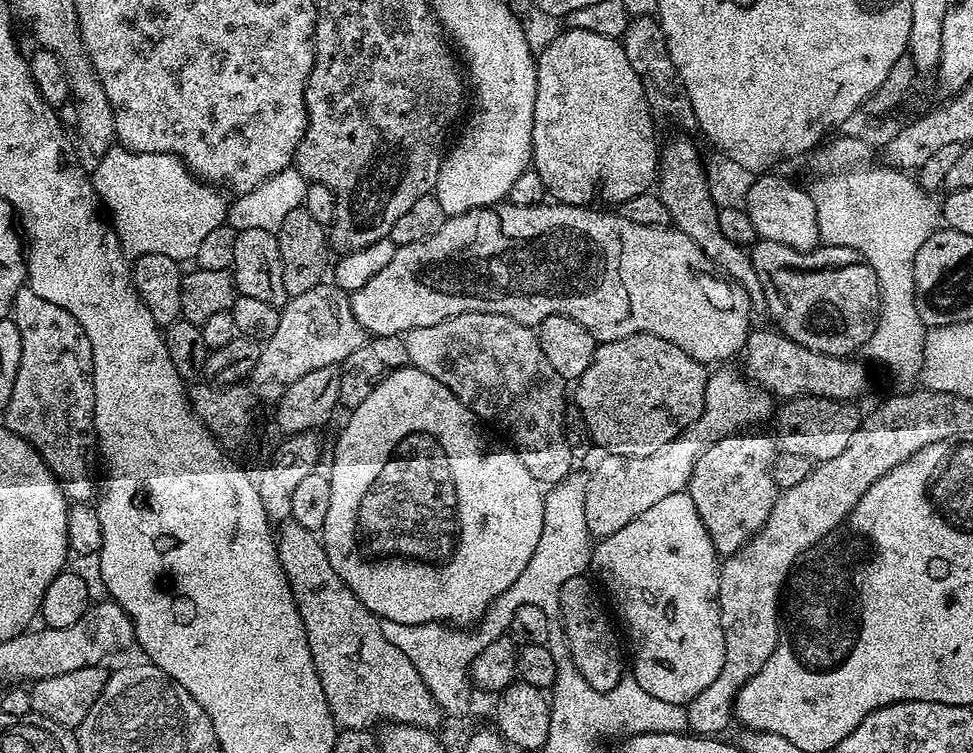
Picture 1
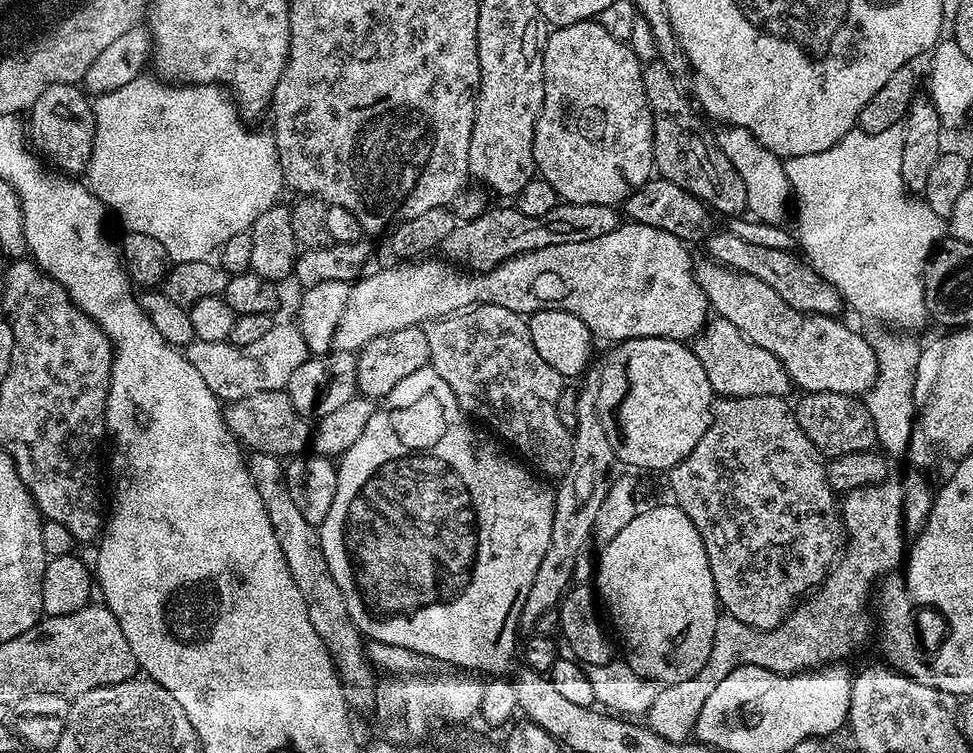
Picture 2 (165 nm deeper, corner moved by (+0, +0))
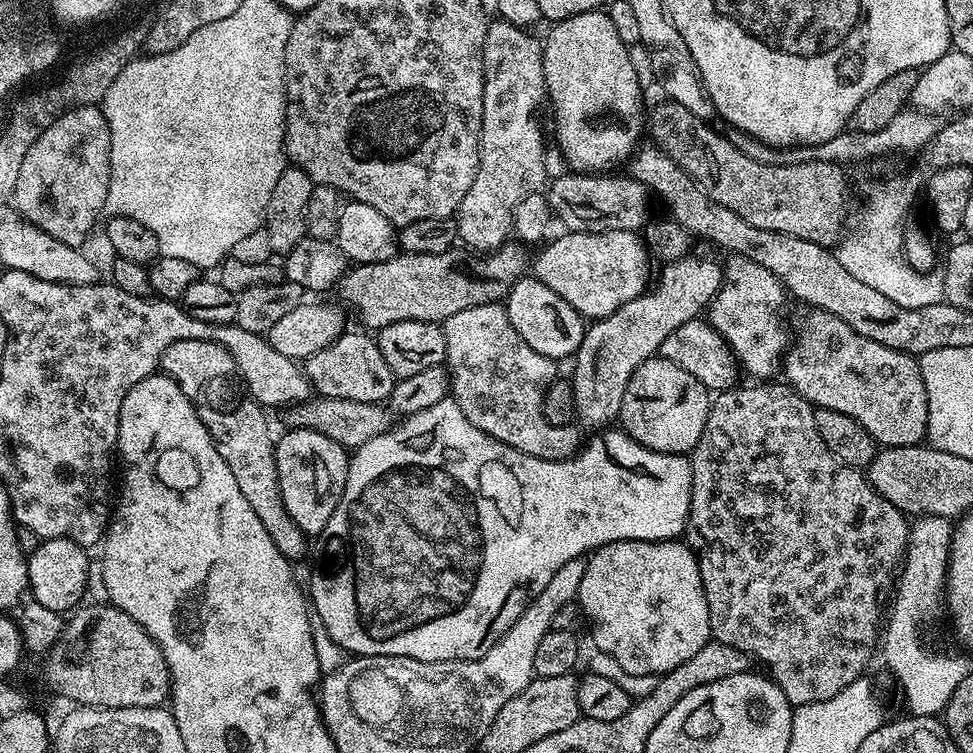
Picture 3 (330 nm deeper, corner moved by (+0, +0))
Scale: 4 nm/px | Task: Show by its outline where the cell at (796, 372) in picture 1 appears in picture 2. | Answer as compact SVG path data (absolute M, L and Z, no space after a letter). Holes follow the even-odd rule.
M712 318L701 328L700 333L691 341L692 352L702 362L702 370L706 370L706 378L710 378L710 386L717 397L741 396L783 396L793 391L794 385L789 380L784 363L770 350L762 350L762 346L754 346L738 326L719 318Z

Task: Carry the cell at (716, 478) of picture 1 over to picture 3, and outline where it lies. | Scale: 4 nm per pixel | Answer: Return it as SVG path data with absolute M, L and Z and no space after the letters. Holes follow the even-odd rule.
M756 382L753 388L739 388L733 386L727 390L715 393L714 399L708 405L706 426L702 430L702 438L690 453L692 461L692 501L688 506L688 522L686 525L686 540L693 552L699 557L700 581L704 587L704 597L708 607L708 621L710 622L710 636L715 643L725 644L738 650L744 656L765 664L767 675L773 684L779 686L782 694L789 704L799 706L826 702L826 698L834 698L838 690L846 690L850 682L861 679L865 675L864 667L868 664L868 655L876 644L876 623L882 620L881 592L858 592L858 576L854 568L838 568L838 544L828 542L826 548L822 542L812 542L818 526L820 508L830 508L838 496L838 492L846 484L846 480L856 482L852 478L853 469L835 460L826 450L822 438L816 429L816 414L813 405L793 392L787 383L772 384L776 382Z

